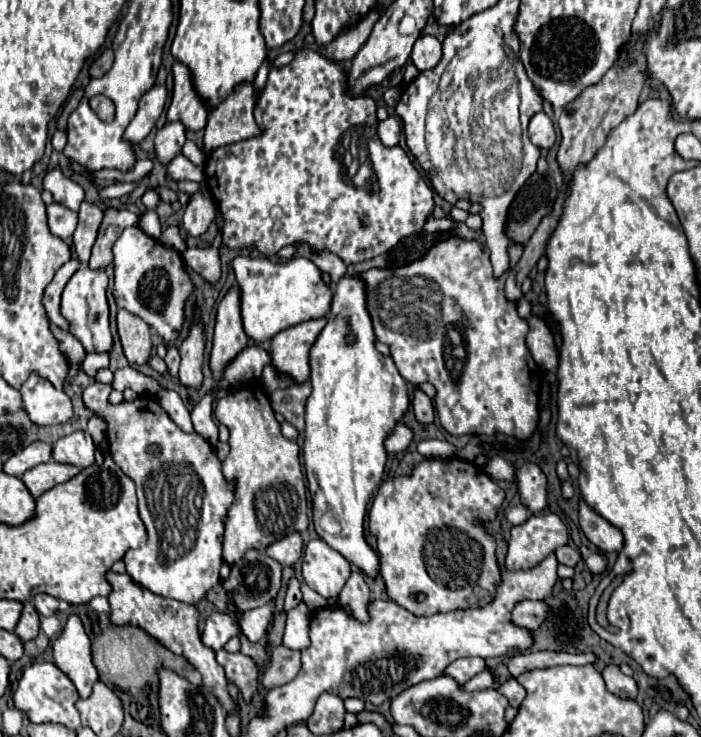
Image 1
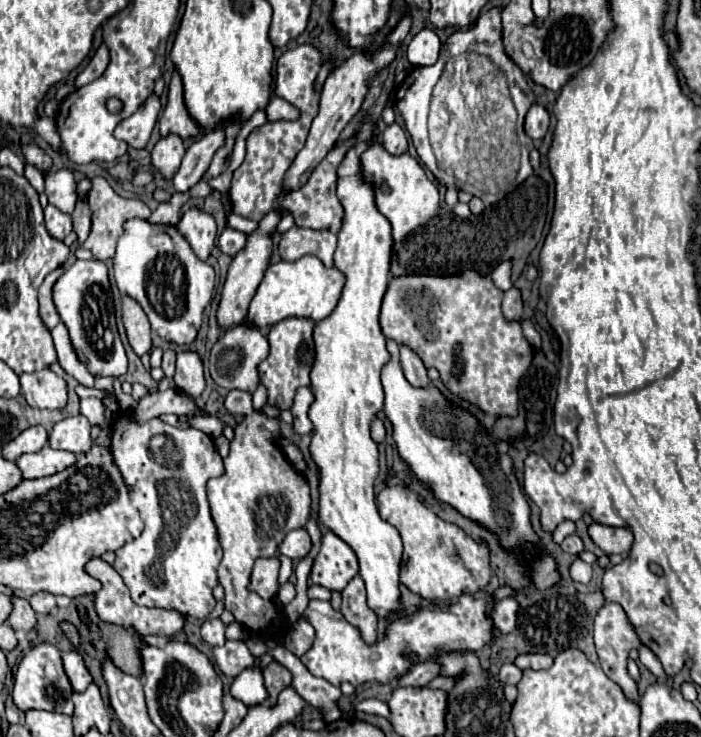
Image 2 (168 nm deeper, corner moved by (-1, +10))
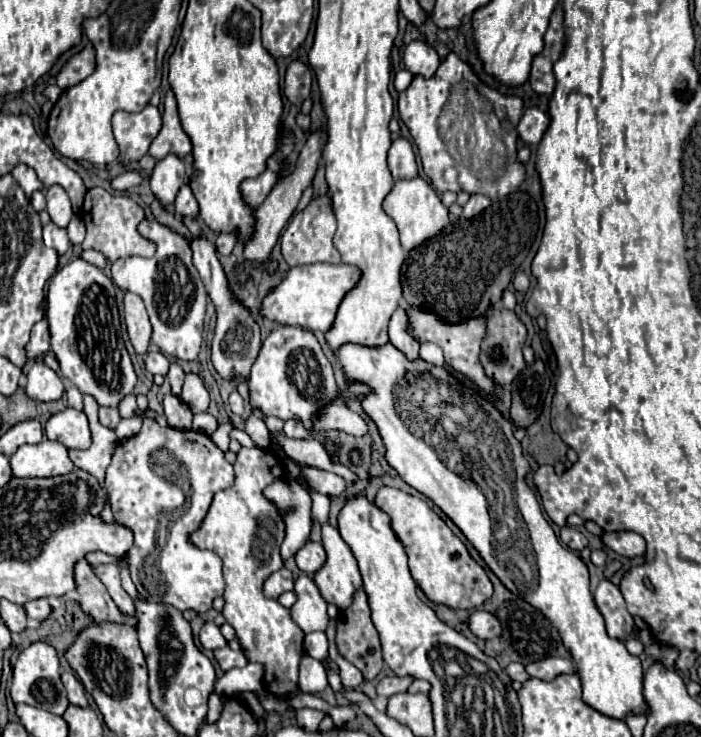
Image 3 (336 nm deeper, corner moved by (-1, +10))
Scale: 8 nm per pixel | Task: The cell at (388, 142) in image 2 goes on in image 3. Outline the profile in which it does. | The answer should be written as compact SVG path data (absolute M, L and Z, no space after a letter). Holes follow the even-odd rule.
M397 138L389 148L389 170L395 180L417 178L417 162L411 144L405 138Z

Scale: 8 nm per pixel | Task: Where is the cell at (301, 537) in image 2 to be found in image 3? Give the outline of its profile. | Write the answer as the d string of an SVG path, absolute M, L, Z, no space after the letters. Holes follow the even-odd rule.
M307 542L303 548L297 550L295 560L297 566L305 572L305 574L315 574L323 564L325 564L325 550L321 544L317 542Z

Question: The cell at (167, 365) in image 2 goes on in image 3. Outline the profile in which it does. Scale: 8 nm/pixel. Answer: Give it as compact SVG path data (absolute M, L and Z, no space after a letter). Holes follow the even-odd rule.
M173 362L173 364L171 364L171 368L169 368L167 378L169 378L169 384L171 384L171 394L179 398L179 396L181 396L181 386L183 386L185 372L181 370L181 366L177 366L177 364Z

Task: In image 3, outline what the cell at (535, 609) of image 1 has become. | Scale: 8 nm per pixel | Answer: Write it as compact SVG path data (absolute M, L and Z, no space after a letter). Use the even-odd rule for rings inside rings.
M475 610L469 620L467 620L467 626L469 630L473 632L473 636L481 638L481 640L491 640L491 638L497 638L501 634L501 624L499 620L489 614L489 612L483 612L483 610Z

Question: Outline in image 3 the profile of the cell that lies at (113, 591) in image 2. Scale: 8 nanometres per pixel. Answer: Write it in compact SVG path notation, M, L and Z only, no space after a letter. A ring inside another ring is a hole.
M77 560L75 566L75 582L77 582L77 594L79 594L79 606L81 610L91 616L95 622L127 622L137 624L135 616L123 616L115 602L109 598L109 592L105 590L103 582L93 574L87 560Z

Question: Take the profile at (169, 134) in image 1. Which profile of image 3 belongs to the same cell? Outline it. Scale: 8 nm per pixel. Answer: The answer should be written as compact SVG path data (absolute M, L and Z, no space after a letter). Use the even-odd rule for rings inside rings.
M169 154L167 158L159 160L151 174L151 190L161 206L171 206L175 202L175 196L183 184L187 184L185 166L183 160Z

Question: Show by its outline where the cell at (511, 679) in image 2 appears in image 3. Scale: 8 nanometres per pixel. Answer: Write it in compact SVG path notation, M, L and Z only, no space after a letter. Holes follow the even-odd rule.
M511 662L511 664L507 666L507 674L509 674L509 678L511 678L511 680L519 680L519 682L525 682L525 680L529 680L529 678L531 678L531 676L527 674L525 666L523 666L523 664L519 664L519 662Z

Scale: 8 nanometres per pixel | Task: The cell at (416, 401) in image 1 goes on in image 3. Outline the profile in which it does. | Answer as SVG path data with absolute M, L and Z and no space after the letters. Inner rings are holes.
M399 306L389 322L389 342L399 348L409 360L415 360L419 356L419 342L409 332L409 316L405 312L405 306Z

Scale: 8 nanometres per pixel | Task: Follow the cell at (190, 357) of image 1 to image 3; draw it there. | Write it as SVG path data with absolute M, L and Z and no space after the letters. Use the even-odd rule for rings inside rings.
M187 374L183 384L181 400L191 408L193 414L205 412L209 408L209 392L203 386L203 380L197 374Z

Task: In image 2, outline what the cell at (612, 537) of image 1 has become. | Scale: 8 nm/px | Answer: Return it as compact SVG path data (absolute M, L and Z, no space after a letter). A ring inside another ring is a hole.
M591 522L589 536L605 554L629 552L633 544L633 534L629 528L613 528L599 522Z

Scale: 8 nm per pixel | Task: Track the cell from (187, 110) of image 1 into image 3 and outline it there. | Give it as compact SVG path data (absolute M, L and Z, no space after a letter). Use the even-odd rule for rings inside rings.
M169 90L163 100L162 128L159 136L153 140L149 154L153 160L161 160L167 154L175 154L179 158L185 158L191 152L191 140L181 128L177 102L173 92Z

